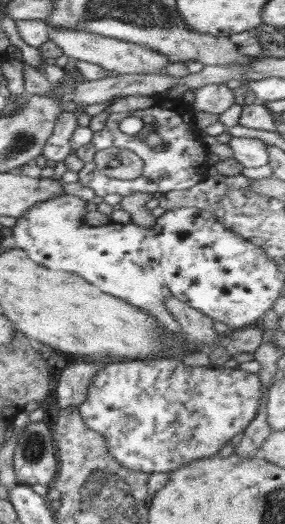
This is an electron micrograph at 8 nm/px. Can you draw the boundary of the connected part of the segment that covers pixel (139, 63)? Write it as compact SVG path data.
M49 26L49 40L53 40L62 48L63 54L70 57L70 60L92 62L92 64L98 64L106 70L114 70L118 74L150 74L158 72L158 70L164 70L172 62L167 56L144 45L129 43L117 38L108 38L84 30L68 30L67 28Z

